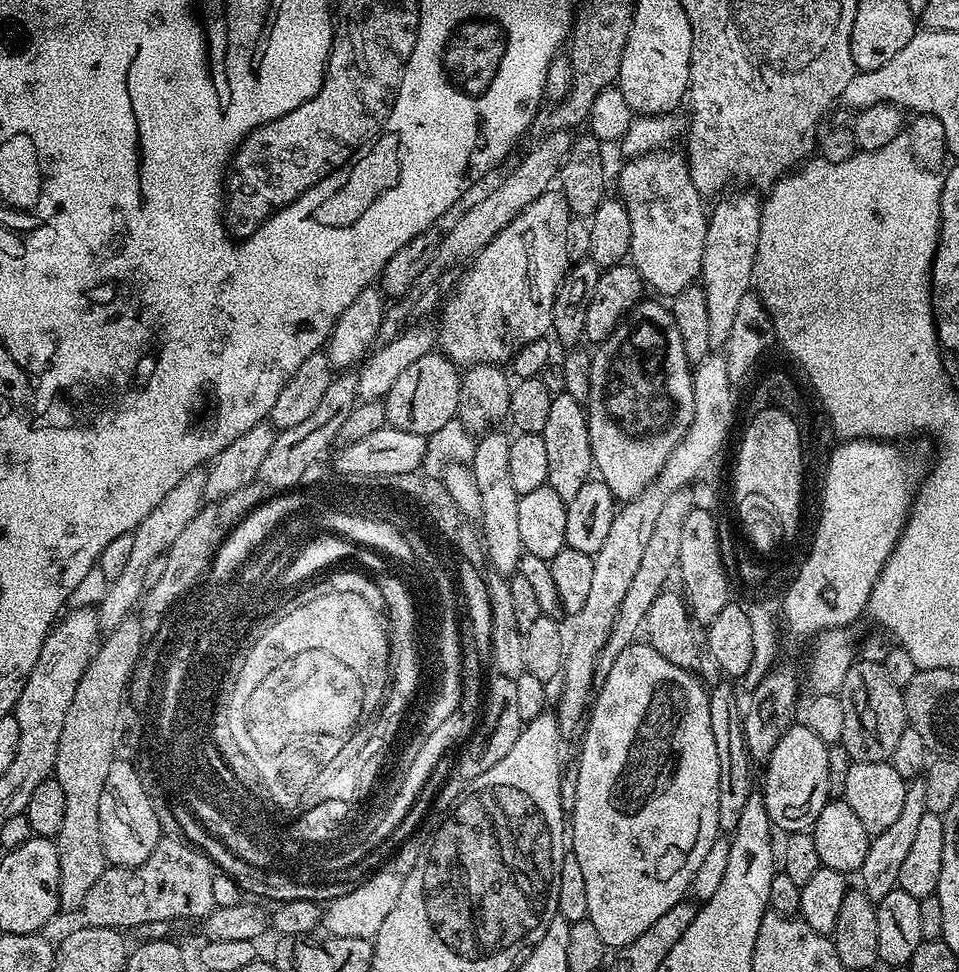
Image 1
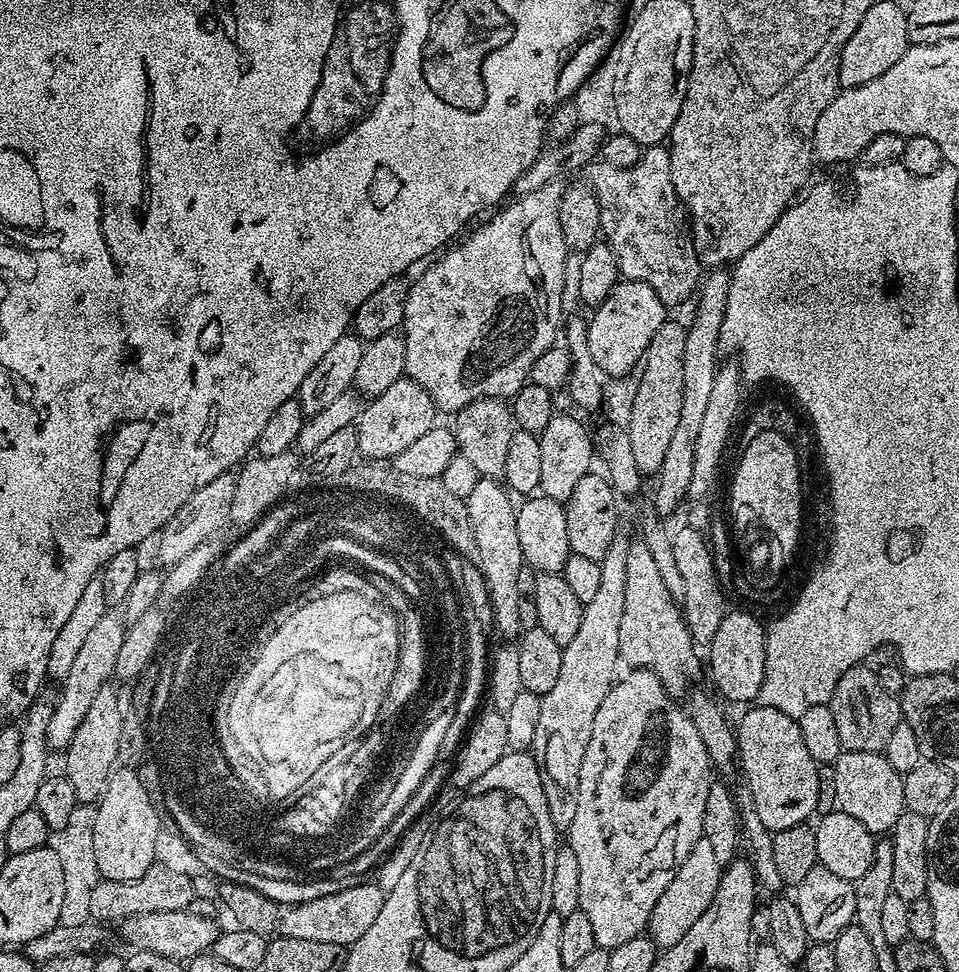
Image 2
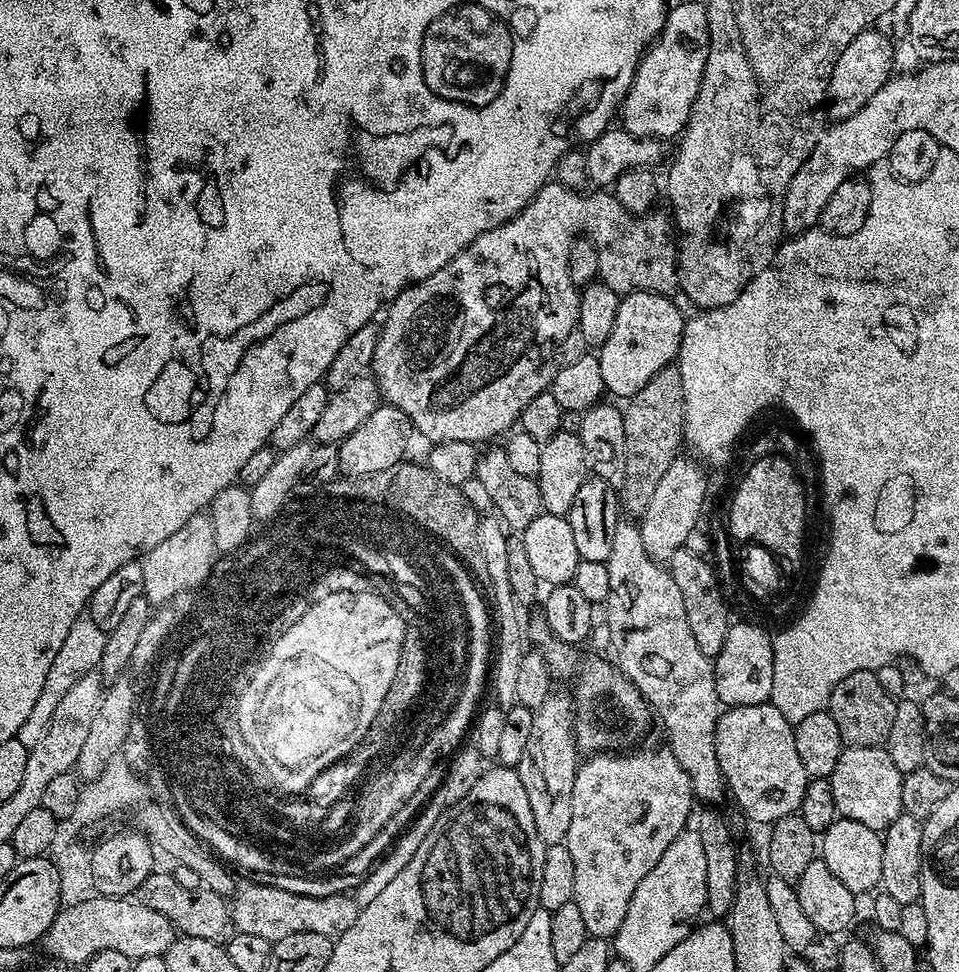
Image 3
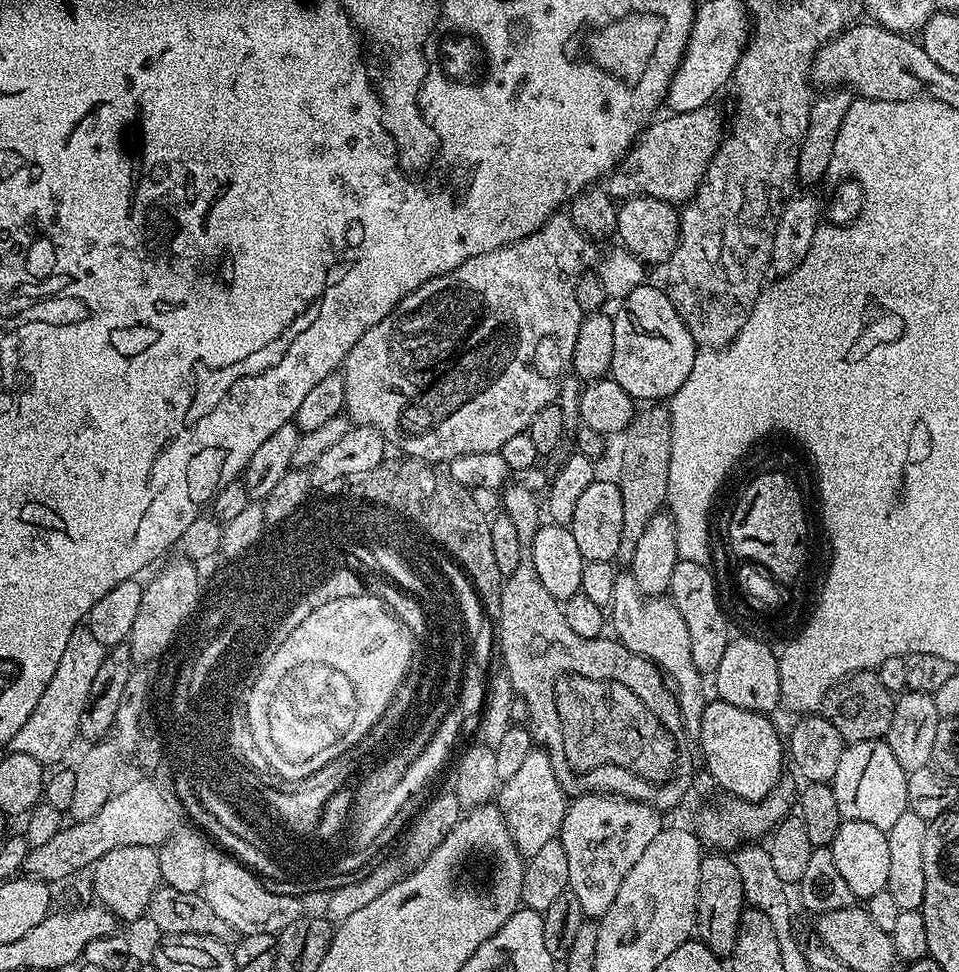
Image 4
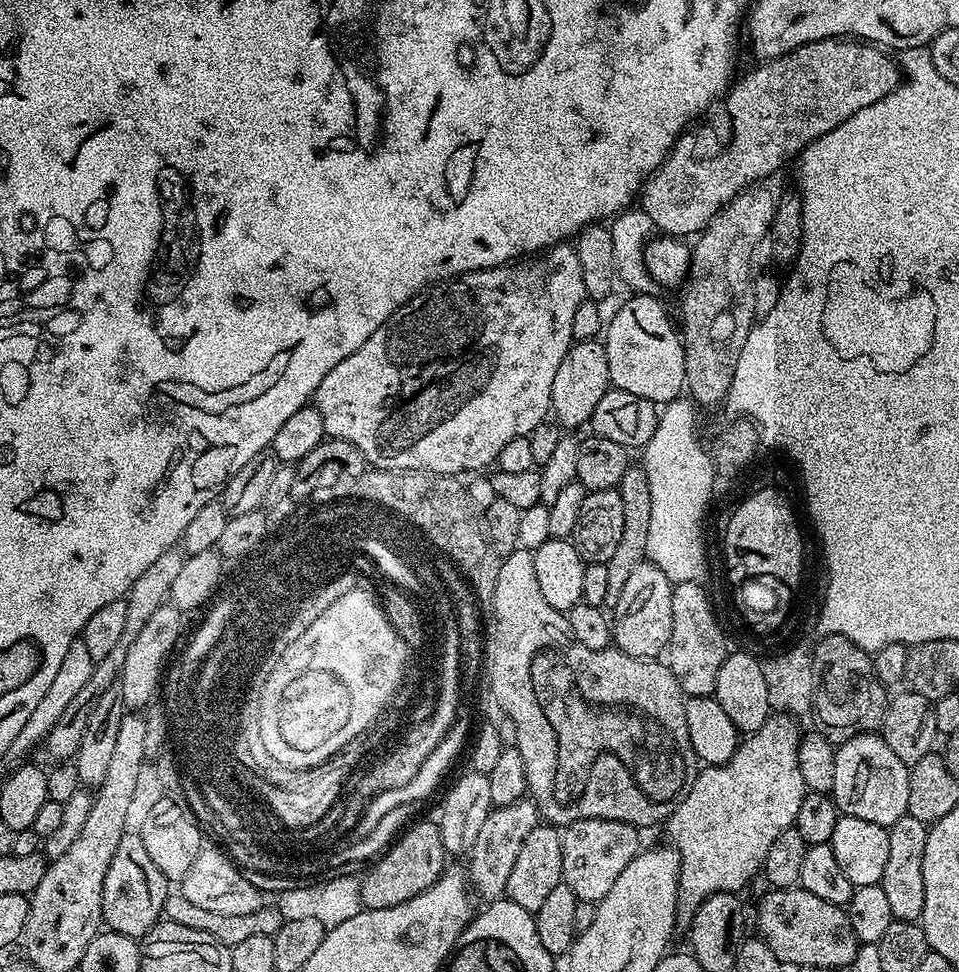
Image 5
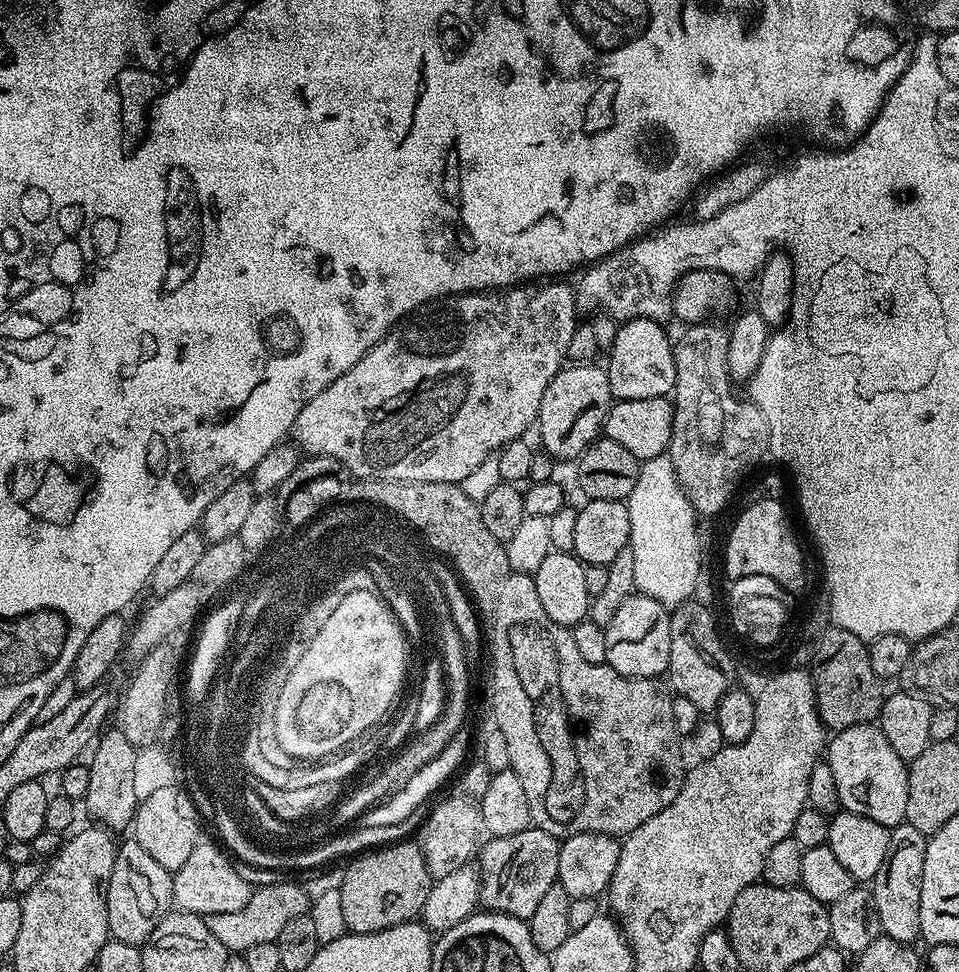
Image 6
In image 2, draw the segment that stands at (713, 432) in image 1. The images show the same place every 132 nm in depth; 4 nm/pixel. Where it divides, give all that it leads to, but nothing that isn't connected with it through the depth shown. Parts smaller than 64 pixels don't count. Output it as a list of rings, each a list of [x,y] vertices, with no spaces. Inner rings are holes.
[[[617,534],[614,542],[610,542],[610,550],[606,550],[604,559],[600,561],[602,579],[596,597],[584,604],[582,626],[578,626],[578,634],[574,634],[569,644],[563,645],[562,670],[558,673],[558,682],[554,682],[554,687],[540,698],[542,711],[538,717],[538,726],[530,751],[535,756],[536,764],[542,774],[542,790],[546,790],[546,806],[550,806],[550,822],[554,822],[557,830],[566,830],[570,822],[574,822],[574,813],[578,810],[578,774],[582,770],[582,757],[586,755],[586,746],[590,746],[590,734],[594,734],[594,714],[598,714],[598,706],[602,706],[602,698],[606,698],[618,676],[616,664],[621,663],[619,631],[622,612],[625,609],[626,558],[629,543],[629,537],[624,537],[624,534]]]

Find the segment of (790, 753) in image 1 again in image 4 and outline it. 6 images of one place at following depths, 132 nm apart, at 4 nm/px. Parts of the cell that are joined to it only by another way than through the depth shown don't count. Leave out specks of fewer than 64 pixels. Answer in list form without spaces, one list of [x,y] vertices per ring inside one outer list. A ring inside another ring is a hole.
[[[719,698],[707,701],[702,710],[698,731],[698,752],[704,755],[704,764],[712,780],[725,788],[729,797],[737,800],[763,800],[781,783],[780,771],[786,768],[786,744],[782,732],[771,724],[762,712],[742,710],[742,706],[730,706]]]

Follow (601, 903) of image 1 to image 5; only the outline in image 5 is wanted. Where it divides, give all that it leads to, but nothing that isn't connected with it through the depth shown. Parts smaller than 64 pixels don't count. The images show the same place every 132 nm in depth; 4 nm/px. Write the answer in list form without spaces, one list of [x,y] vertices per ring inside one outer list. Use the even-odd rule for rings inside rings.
[[[602,818],[579,820],[562,832],[562,883],[574,890],[577,900],[599,901],[610,894],[610,886],[618,882],[618,874],[626,870],[641,851],[641,833],[633,824]]]

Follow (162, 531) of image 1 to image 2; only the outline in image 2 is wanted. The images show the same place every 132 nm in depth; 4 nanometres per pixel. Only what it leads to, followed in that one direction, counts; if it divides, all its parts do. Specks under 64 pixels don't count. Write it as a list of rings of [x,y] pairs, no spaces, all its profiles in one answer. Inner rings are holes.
[[[108,610],[101,621],[95,625],[94,630],[87,634],[81,649],[75,655],[74,663],[70,666],[70,672],[62,680],[64,689],[60,692],[60,701],[55,701],[50,716],[49,749],[67,749],[69,742],[78,730],[78,726],[82,726],[82,720],[89,713],[90,706],[93,705],[94,698],[98,695],[98,690],[102,690],[102,686],[109,683],[116,675],[118,653],[122,650],[126,631],[125,617],[121,613],[120,617],[116,612],[119,611]]]

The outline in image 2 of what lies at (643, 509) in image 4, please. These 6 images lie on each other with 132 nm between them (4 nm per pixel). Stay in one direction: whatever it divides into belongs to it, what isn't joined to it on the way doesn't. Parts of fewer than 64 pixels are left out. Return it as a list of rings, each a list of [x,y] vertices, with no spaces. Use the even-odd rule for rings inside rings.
[[[672,318],[665,319],[644,353],[643,364],[639,369],[640,381],[636,384],[636,393],[632,396],[632,409],[628,412],[628,420],[626,419],[635,465],[642,474],[659,473],[662,462],[666,462],[666,450],[670,450],[674,430],[678,430],[678,418],[682,418],[682,372],[687,338],[688,328],[685,325],[680,325]]]

